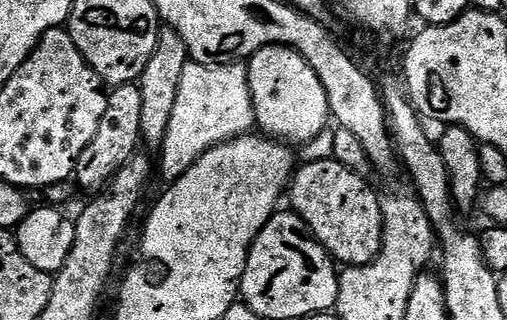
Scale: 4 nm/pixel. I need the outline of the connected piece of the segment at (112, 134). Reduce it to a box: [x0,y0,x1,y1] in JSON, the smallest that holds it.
[75,84,143,191]

